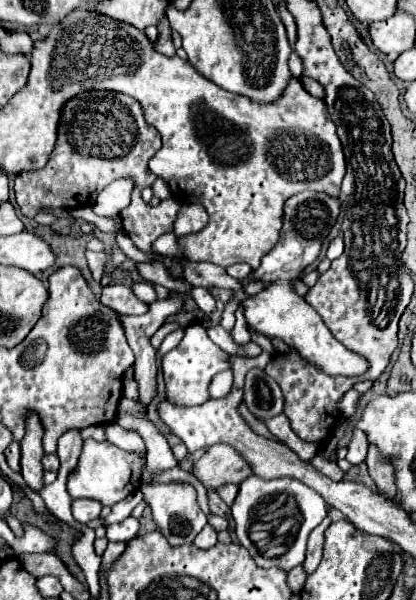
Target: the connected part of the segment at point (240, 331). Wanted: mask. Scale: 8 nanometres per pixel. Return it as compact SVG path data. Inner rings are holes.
M239 305L239 309L235 311L235 317L237 317L237 323L235 323L235 327L231 329L231 337L233 337L233 341L237 343L237 345L245 345L245 343L249 343L249 331L247 331L247 321L245 321L245 315L243 315L243 305Z

